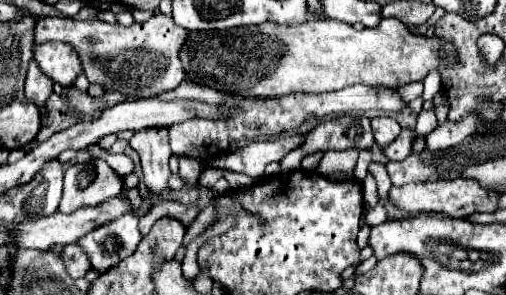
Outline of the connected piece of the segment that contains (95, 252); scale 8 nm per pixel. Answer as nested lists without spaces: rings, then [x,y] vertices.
[[[135,216],[115,218],[115,222],[109,222],[109,226],[99,226],[99,230],[93,230],[87,234],[87,238],[79,238],[75,244],[85,250],[93,270],[105,272],[135,252],[137,244],[141,242],[137,222],[139,220]]]

